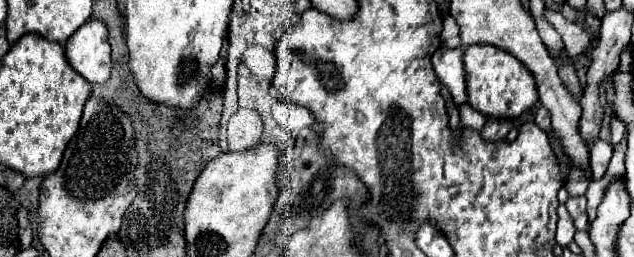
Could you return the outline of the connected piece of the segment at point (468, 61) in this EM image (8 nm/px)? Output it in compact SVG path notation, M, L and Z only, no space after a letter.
M475 44L465 50L463 64L469 104L473 104L473 108L477 108L477 112L481 112L483 116L517 120L519 116L531 112L537 106L539 94L533 74L515 56L509 56L509 52L493 48L491 44Z

